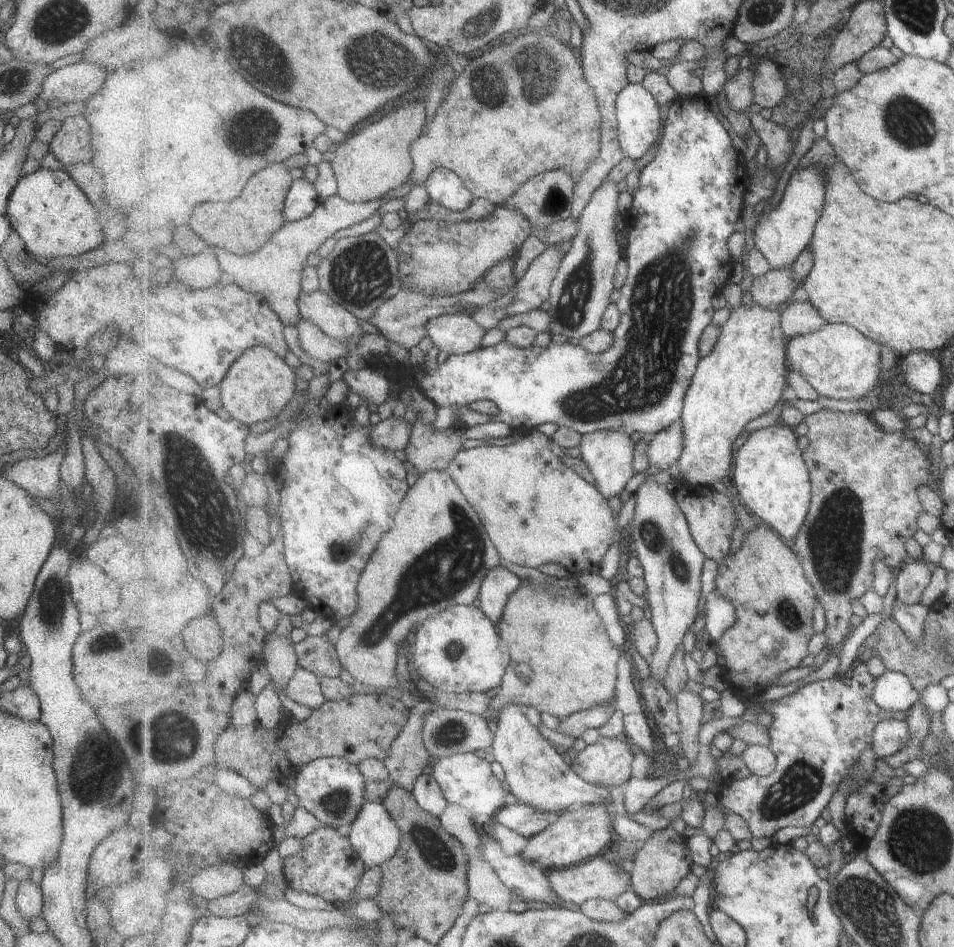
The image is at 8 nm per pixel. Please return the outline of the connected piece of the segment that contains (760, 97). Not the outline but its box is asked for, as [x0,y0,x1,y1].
[754,58,788,110]

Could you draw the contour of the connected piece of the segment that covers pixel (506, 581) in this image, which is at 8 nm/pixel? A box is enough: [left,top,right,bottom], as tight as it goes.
[478,567,523,627]

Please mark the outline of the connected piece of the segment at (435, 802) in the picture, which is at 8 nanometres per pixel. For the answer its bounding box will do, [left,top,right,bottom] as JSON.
[413,771,450,818]

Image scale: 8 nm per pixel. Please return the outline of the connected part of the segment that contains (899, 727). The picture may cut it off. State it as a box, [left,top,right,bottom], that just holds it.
[873,719,910,759]

